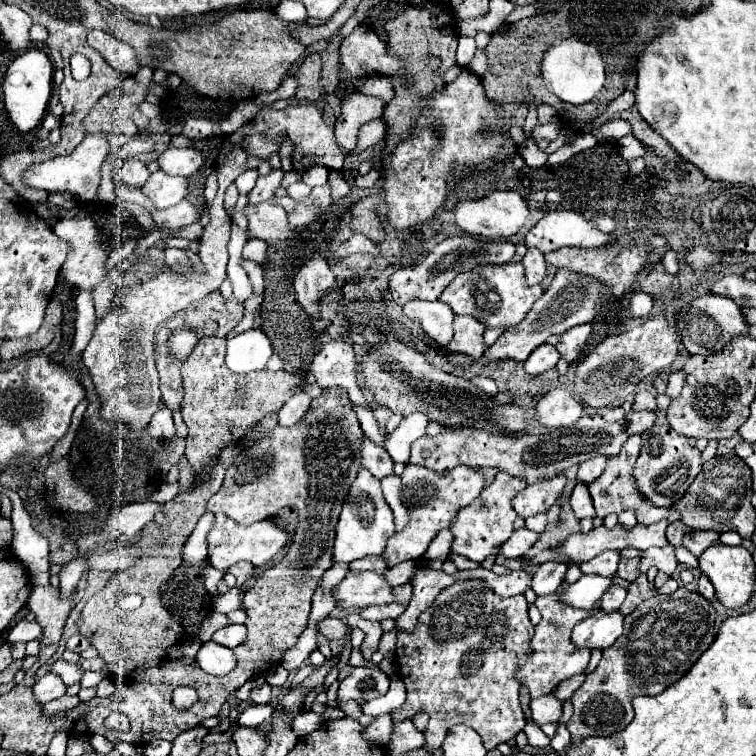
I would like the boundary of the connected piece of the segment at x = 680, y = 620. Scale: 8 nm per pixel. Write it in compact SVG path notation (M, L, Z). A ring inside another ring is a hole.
M679 586L671 596L653 596L641 602L629 616L625 616L625 634L619 636L615 646L603 650L603 658L593 672L587 674L585 682L579 690L573 692L573 716L567 722L571 732L571 740L579 742L585 736L611 736L623 730L633 720L631 700L639 694L659 694L673 682L677 682L689 668L697 662L697 658L711 646L715 640L715 610L709 600L705 600L699 592L693 592L685 586Z

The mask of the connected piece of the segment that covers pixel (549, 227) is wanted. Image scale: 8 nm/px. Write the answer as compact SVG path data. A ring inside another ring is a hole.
M553 210L539 220L525 236L525 246L539 248L543 254L563 246L601 248L613 244L611 234L599 232L575 210Z

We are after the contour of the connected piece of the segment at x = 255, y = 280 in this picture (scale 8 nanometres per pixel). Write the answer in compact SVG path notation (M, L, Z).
M243 260L241 266L243 266L243 268L247 270L247 274L249 274L249 280L251 280L251 284L253 284L253 292L259 294L259 292L263 290L263 270L261 270L257 264L247 262L247 260Z

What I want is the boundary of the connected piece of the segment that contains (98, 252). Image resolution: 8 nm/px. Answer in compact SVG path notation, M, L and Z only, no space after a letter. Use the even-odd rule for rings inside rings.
M63 218L63 220L57 220L53 232L73 246L73 252L69 254L67 262L61 268L61 278L67 284L75 286L77 290L95 290L97 286L101 286L109 276L109 270L107 270L109 258L101 242L101 236L95 228L95 222L91 218Z

